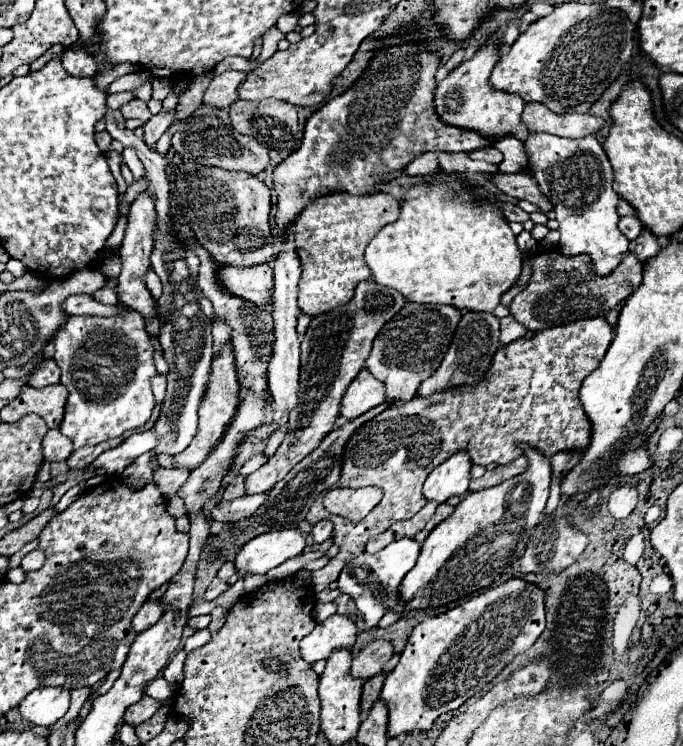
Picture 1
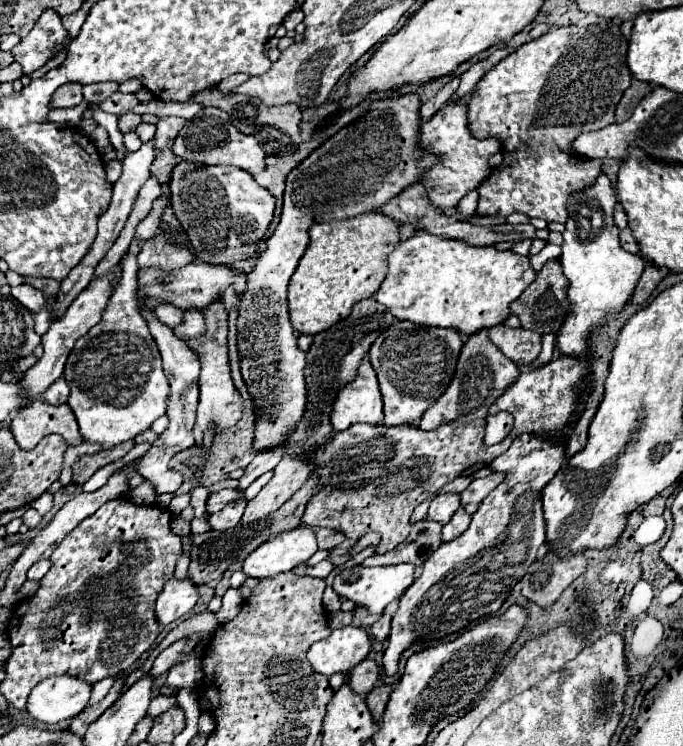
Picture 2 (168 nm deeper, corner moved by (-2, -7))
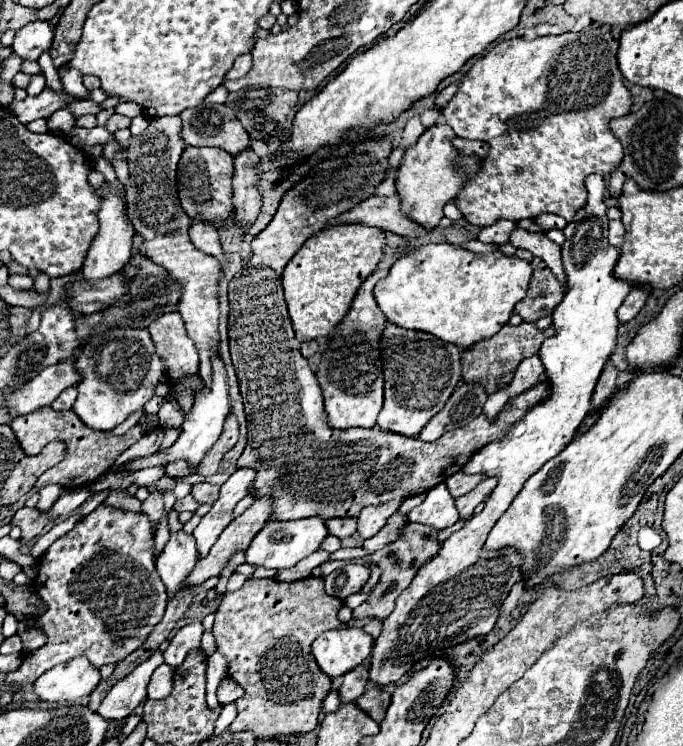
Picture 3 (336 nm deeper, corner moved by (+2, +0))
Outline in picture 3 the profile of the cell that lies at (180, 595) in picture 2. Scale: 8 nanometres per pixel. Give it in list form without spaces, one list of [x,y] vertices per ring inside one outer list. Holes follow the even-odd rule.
[[[179,532],[177,536],[169,538],[161,556],[157,558],[157,572],[167,588],[169,598],[173,598],[179,592],[195,564],[197,564],[195,538],[185,532]]]

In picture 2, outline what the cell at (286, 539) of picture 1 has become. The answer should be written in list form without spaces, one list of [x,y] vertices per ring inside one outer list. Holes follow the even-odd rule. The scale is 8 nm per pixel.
[[[299,525],[277,537],[269,537],[245,561],[243,573],[249,577],[265,579],[295,569],[317,551],[315,529]]]

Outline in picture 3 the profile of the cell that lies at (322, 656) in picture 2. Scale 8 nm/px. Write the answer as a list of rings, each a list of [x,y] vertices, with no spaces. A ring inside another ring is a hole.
[[[343,626],[323,632],[313,642],[313,656],[327,676],[337,678],[361,664],[371,654],[371,644],[373,638],[361,628]]]

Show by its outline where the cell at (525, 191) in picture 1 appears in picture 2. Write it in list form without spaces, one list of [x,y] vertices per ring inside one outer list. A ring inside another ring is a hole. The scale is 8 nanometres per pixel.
[[[569,25],[553,29],[547,35],[521,45],[481,77],[467,103],[469,131],[477,139],[497,137],[503,145],[503,163],[493,169],[491,177],[477,189],[477,217],[507,217],[511,213],[525,213],[527,217],[539,217],[545,221],[567,221],[569,197],[591,187],[603,171],[601,159],[583,157],[573,151],[571,143],[581,133],[615,123],[617,103],[631,83],[631,73],[625,59],[627,39],[617,25],[589,25],[589,29]]]

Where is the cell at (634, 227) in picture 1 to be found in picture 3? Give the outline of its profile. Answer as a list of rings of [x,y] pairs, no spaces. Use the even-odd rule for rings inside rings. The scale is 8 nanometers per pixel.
[[[613,220],[609,222],[609,242],[613,246],[621,246],[623,244],[623,236],[625,236],[625,228],[623,228],[623,222],[621,220]]]

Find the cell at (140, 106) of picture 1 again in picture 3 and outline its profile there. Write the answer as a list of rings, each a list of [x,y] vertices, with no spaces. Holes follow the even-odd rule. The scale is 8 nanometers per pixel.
[[[113,114],[107,122],[107,130],[109,132],[115,132],[115,130],[121,130],[121,128],[129,128],[131,120],[127,116],[121,116],[121,114]]]

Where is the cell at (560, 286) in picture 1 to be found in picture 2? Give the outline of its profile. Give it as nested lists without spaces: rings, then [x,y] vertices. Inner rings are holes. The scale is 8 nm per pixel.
[[[549,259],[543,269],[537,273],[537,279],[533,281],[533,287],[527,287],[527,291],[517,299],[511,307],[511,313],[521,319],[521,327],[537,331],[537,333],[557,333],[561,323],[567,315],[567,279],[563,275],[559,259]]]

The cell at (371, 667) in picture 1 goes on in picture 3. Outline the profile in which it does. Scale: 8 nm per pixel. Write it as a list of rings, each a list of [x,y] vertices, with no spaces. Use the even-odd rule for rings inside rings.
[[[357,666],[357,668],[349,670],[343,676],[343,682],[339,688],[341,700],[343,702],[355,702],[365,692],[367,680],[369,680],[369,668],[367,666]]]

